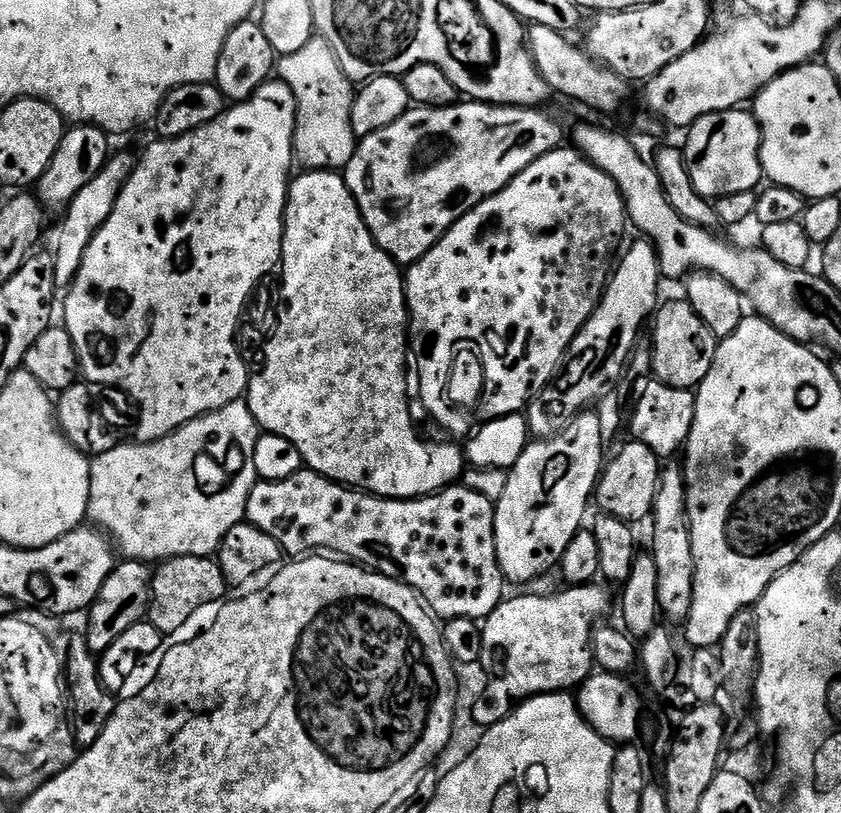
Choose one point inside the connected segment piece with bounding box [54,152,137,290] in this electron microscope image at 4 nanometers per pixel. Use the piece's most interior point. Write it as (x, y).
(83, 216)

